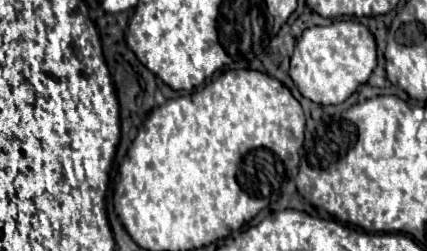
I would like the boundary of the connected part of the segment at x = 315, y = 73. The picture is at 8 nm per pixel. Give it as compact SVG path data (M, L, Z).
M338 20L330 26L312 26L302 32L290 58L290 78L300 94L316 104L342 104L376 68L376 44L370 30L354 20Z

